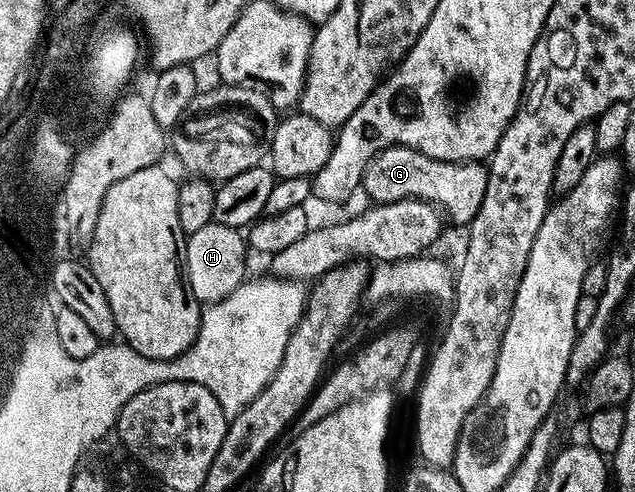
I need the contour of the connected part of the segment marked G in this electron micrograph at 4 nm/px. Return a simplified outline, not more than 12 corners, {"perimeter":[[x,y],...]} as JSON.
{"perimeter":[[386,147],[363,168],[372,204],[424,199],[469,225],[487,168]]}

